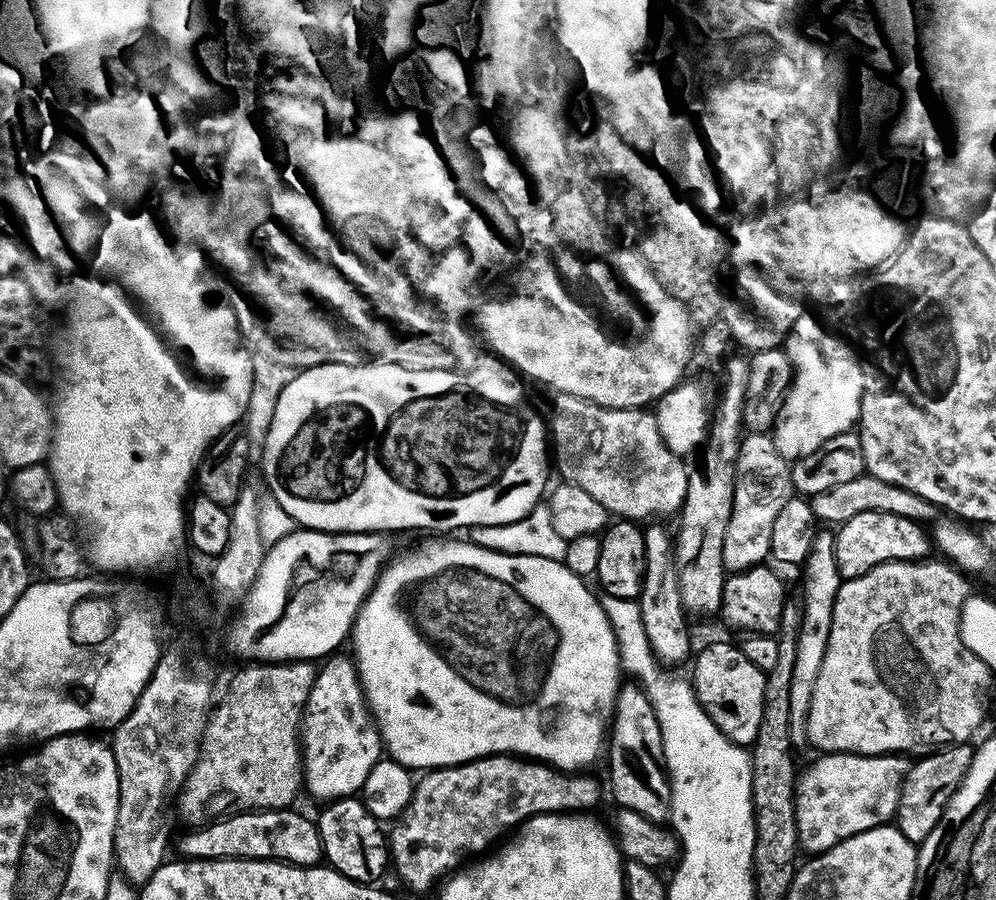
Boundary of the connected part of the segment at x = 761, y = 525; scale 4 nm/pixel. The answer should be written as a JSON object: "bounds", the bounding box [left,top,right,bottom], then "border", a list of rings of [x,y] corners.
{"bounds":[723,431,796,574],"border":[[[751,431],[741,439],[735,469],[731,514],[723,540],[723,564],[734,574],[749,567],[757,567],[769,557],[770,529],[773,526],[774,518],[778,516],[782,507],[786,506],[786,502],[792,500],[796,494],[791,463],[784,456],[778,454],[776,444],[769,433]]]}

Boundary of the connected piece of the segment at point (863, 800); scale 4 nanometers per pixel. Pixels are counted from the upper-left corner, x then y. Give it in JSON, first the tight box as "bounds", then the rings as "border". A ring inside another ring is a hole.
{"bounds":[794,752,910,854],"border":[[[829,752],[817,757],[794,781],[796,839],[803,851],[805,848],[808,854],[826,852],[854,834],[889,823],[895,817],[900,784],[910,767],[903,755],[859,756],[853,752]]]}

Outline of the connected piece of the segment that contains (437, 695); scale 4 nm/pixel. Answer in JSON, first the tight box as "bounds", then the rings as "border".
{"bounds":[350,539,622,774],"border":[[[432,539],[436,540],[424,540],[417,548],[402,553],[396,561],[393,559],[383,565],[384,581],[382,576],[379,582],[373,583],[350,629],[350,641],[356,651],[356,675],[387,755],[409,770],[451,768],[453,764],[465,764],[467,760],[479,760],[481,756],[497,754],[539,758],[565,774],[587,769],[584,767],[595,762],[596,751],[600,748],[600,708],[613,703],[622,677],[622,665],[612,627],[604,617],[601,601],[592,597],[591,590],[567,563],[537,556],[512,556],[508,552],[495,552],[480,548],[467,539]]]}

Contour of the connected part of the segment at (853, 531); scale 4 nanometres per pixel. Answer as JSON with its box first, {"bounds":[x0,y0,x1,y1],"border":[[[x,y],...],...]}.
{"bounds":[834,512,930,580],"border":[[[863,512],[862,514],[854,514],[849,518],[849,520],[843,521],[839,525],[840,533],[837,531],[834,536],[834,543],[836,546],[836,568],[840,571],[841,577],[844,580],[849,580],[850,578],[854,578],[855,576],[859,576],[861,572],[866,568],[872,567],[873,564],[880,564],[884,560],[923,560],[925,557],[929,555],[928,552],[928,544],[930,548],[930,540],[927,535],[924,536],[919,532],[917,521],[908,520],[905,516],[899,516],[898,514],[890,514],[889,512]]]}

